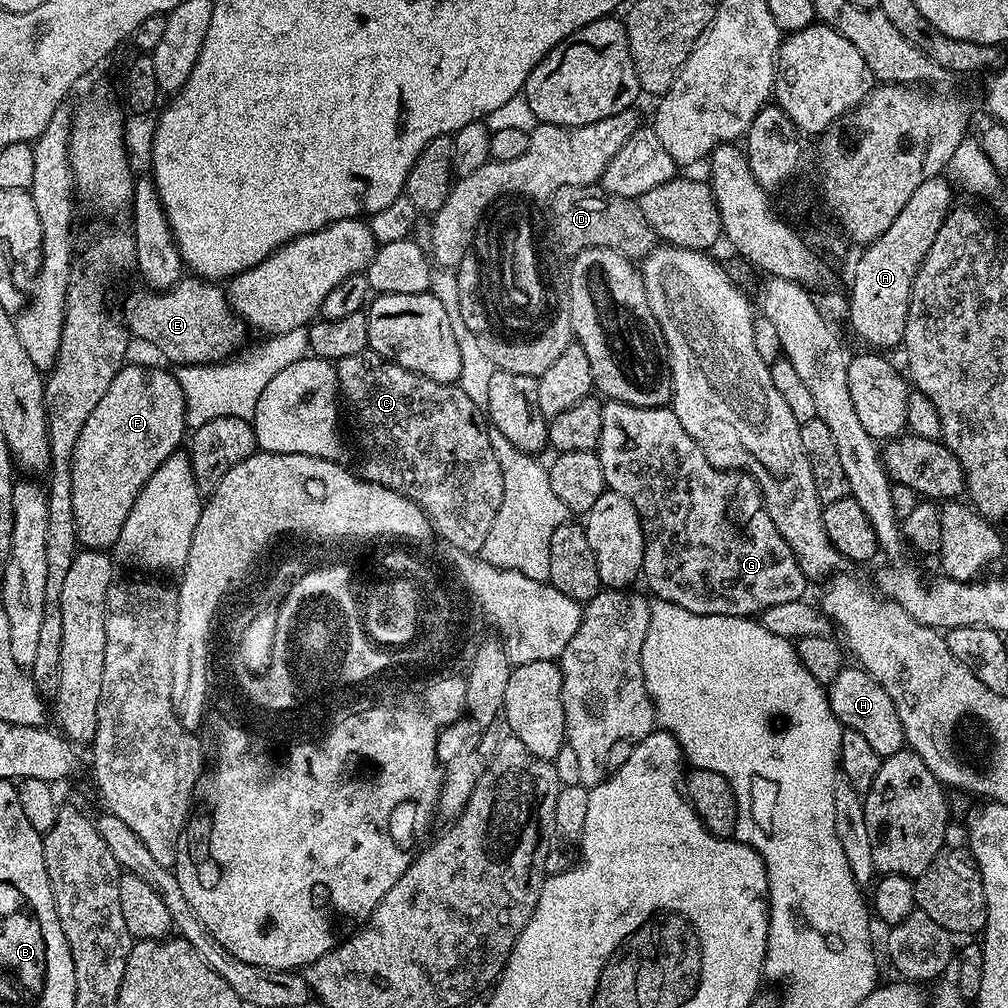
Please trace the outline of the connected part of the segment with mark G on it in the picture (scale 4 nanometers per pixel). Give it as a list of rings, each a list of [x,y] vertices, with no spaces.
[[[608,402],[604,404],[602,414],[602,434],[600,435],[600,447],[598,455],[602,462],[602,474],[604,483],[611,491],[622,494],[634,506],[634,510],[640,519],[640,525],[644,531],[644,570],[643,583],[648,583],[647,591],[657,600],[674,602],[694,614],[706,614],[707,616],[747,616],[759,617],[770,606],[782,606],[782,602],[794,602],[805,599],[804,591],[810,588],[810,581],[804,577],[786,538],[778,534],[778,526],[770,518],[770,514],[764,509],[764,500],[760,497],[760,488],[756,485],[754,477],[746,472],[733,472],[727,468],[715,468],[706,458],[706,454],[682,430],[682,422],[673,414],[671,407],[662,408],[635,408],[629,404]]]

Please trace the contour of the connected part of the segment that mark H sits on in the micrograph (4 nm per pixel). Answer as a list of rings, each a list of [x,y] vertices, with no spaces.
[[[846,666],[834,678],[832,684],[827,685],[828,705],[836,720],[847,731],[862,734],[870,746],[882,758],[899,752],[905,747],[902,722],[898,718],[898,710],[894,710],[894,702],[890,702],[890,694],[886,694],[884,687],[863,668],[859,666]]]

